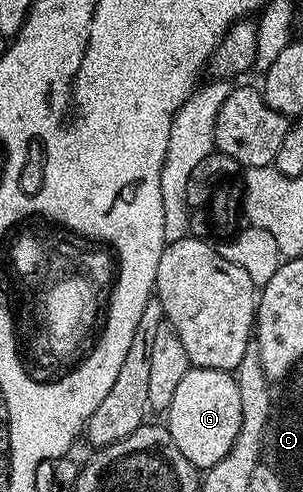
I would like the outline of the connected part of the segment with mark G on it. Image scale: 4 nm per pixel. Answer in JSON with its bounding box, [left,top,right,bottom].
[167,366,243,471]

